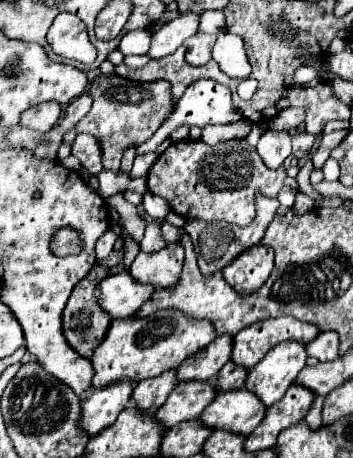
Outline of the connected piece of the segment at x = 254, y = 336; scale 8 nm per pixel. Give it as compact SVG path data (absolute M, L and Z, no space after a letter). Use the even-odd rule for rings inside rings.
M279 316L269 318L265 322L255 322L241 330L233 338L233 362L243 364L245 368L251 368L257 364L273 346L285 340L299 340L299 342L311 342L319 336L321 330L309 322L301 322L293 316Z

